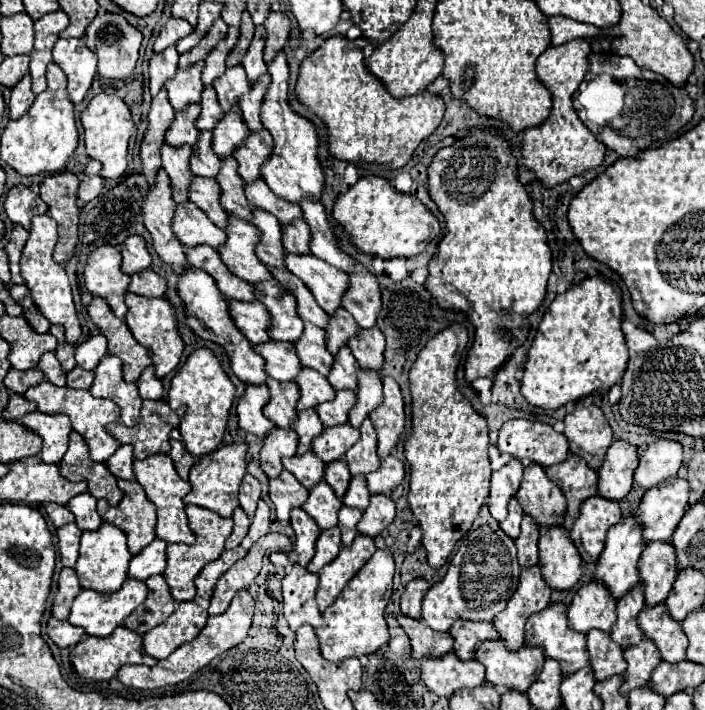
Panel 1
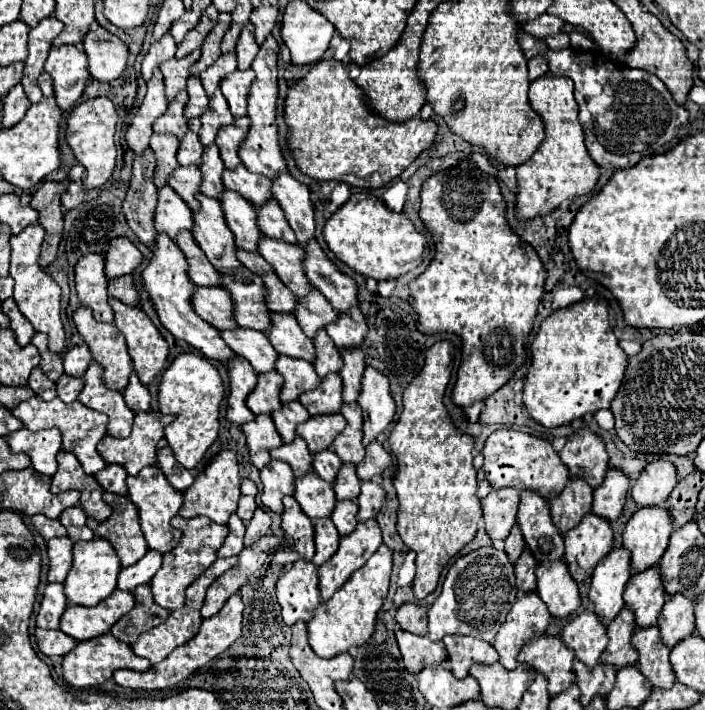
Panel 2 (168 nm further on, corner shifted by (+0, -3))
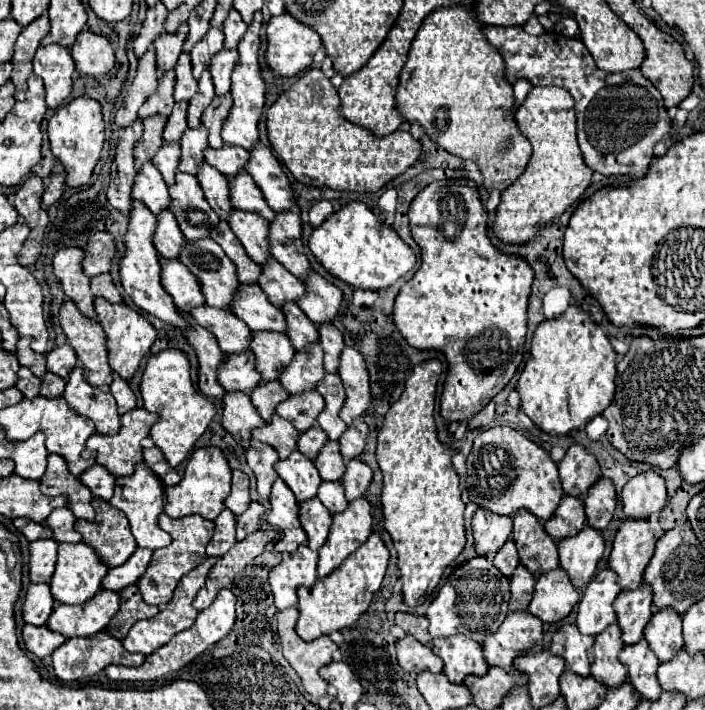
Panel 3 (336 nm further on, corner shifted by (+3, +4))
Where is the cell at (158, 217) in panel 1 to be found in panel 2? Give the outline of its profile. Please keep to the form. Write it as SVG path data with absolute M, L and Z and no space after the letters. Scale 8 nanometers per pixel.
M151 149L143 151L143 155L135 155L129 189L123 199L123 213L127 223L147 247L153 247L155 243L153 239L157 235L155 223L153 223L155 203L157 203L153 169L155 169L155 155Z

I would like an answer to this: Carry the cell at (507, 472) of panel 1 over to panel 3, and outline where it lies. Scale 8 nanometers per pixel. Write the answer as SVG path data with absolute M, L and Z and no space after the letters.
M478 508L472 516L472 530L478 556L494 554L512 534L512 518Z

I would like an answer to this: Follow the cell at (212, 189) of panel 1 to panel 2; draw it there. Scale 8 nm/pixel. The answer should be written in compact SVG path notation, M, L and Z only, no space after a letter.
M179 165L179 167L169 175L167 183L171 185L171 189L173 189L193 211L199 209L199 203L197 203L197 199L195 199L195 193L197 193L199 187L201 187L201 171L199 171L199 167L181 167L181 165Z

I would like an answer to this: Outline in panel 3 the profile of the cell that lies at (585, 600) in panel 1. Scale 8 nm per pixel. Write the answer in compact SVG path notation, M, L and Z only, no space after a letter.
M564 624L558 628L552 636L550 650L554 654L560 654L572 672L580 676L590 674L590 662L588 662L588 648L594 644L594 636L586 636L578 630L576 624Z

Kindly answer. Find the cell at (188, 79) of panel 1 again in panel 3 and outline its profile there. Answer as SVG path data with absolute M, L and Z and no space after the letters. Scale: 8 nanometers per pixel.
M182 26L180 32L168 34L164 32L164 36L158 36L154 46L156 46L156 66L158 66L158 78L162 78L166 72L170 72L172 68L176 68L178 56L182 54L182 44L188 38L188 26Z

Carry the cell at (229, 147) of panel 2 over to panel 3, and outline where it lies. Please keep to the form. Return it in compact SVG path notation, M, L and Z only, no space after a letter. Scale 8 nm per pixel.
M218 96L214 98L214 102L210 104L210 108L204 112L202 116L202 124L208 128L210 136L210 146L212 148L222 148L224 142L222 142L222 126L230 114L230 108L232 108L232 96Z

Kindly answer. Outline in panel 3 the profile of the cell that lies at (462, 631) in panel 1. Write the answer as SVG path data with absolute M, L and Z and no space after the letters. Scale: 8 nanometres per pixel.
M448 636L434 640L434 652L444 662L444 674L450 682L460 684L468 674L488 672L488 662L484 658L484 646L468 636Z

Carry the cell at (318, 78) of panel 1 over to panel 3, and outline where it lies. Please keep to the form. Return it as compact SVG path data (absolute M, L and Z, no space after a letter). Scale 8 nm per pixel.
M308 68L304 76L290 90L280 94L278 100L270 106L266 122L268 122L268 138L276 154L282 158L286 168L296 176L296 180L310 186L328 186L334 190L350 190L350 192L376 192L392 178L402 174L408 166L412 166L422 152L420 140L416 140L410 132L396 130L388 136L374 136L372 132L368 132L368 128L346 120L342 116L340 94L320 68Z

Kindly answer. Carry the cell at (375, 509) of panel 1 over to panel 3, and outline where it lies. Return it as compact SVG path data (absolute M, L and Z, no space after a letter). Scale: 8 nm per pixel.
M348 460L342 484L346 488L346 500L352 502L366 494L368 484L372 482L372 470L362 460Z

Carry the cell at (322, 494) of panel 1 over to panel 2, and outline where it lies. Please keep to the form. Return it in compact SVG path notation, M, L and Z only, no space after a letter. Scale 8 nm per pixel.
M303 475L303 479L295 479L293 497L301 505L303 513L311 519L317 517L331 517L335 507L335 493L333 487L327 487L319 475Z

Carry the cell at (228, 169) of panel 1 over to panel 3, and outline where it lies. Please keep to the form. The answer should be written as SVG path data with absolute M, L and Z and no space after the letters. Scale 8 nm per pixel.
M204 126L190 128L184 134L184 140L180 140L180 146L182 146L180 170L196 176L200 166L204 164L204 152L208 148L208 130Z

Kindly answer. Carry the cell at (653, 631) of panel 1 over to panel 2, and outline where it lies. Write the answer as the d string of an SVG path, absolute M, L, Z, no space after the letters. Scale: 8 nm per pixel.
M637 629L631 637L631 645L639 653L639 671L645 679L659 689L671 689L675 683L675 675L669 663L669 651L659 639L659 629Z

